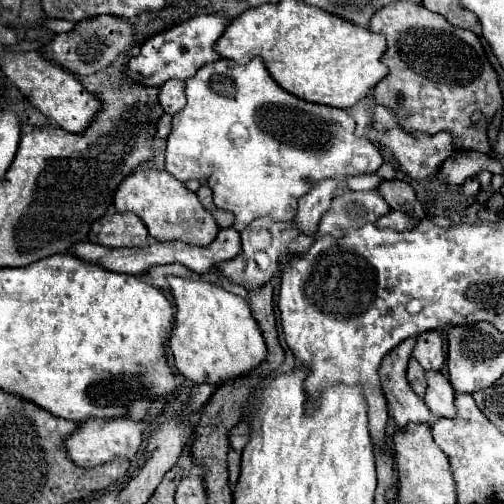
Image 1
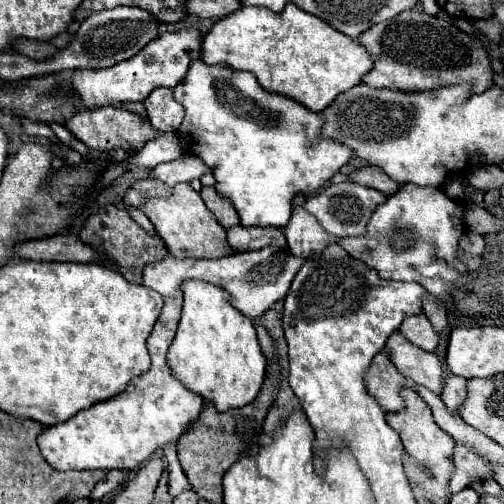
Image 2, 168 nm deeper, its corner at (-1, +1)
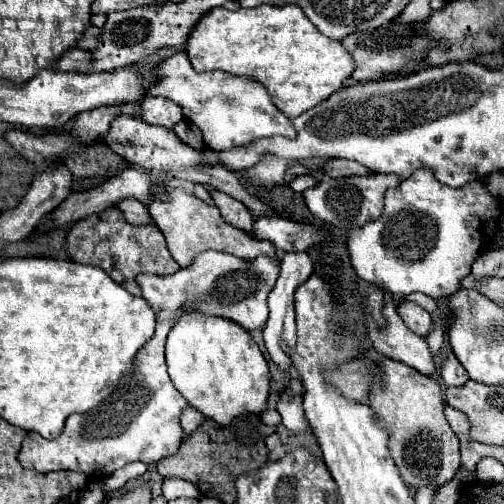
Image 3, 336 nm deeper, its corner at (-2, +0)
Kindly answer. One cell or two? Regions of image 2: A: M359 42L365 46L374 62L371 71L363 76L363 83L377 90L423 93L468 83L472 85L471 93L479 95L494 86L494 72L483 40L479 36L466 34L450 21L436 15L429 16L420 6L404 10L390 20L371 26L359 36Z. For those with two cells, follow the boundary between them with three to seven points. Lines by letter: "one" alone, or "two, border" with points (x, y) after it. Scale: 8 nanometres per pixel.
A: one

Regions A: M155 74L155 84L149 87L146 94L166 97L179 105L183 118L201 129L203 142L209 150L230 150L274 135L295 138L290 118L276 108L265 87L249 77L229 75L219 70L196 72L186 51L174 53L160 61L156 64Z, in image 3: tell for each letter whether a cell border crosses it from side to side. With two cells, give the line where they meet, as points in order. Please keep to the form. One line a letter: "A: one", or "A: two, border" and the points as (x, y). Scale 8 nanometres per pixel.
A: one

